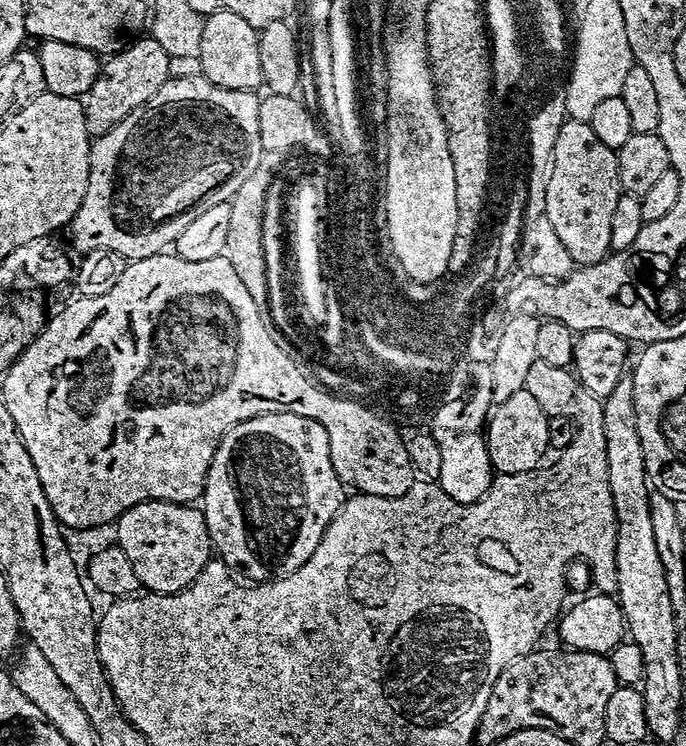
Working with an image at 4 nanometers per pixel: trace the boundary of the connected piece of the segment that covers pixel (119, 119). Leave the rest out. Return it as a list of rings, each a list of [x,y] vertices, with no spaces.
[[[148,34],[136,39],[140,38],[141,40],[136,40],[133,44],[125,43],[119,50],[111,53],[103,61],[90,90],[84,93],[82,103],[84,117],[88,119],[89,137],[106,134],[111,128],[122,123],[134,110],[144,107],[173,75],[174,61],[166,54],[166,50],[162,50],[162,42],[153,40]]]

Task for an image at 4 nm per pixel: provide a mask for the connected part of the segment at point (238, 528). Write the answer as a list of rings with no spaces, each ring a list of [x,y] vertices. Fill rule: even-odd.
[[[267,412],[249,420],[243,420],[241,424],[235,424],[222,438],[222,442],[210,462],[210,470],[206,474],[202,511],[206,518],[206,530],[212,539],[215,555],[223,560],[233,573],[239,574],[241,577],[249,576],[249,578],[244,578],[252,582],[263,582],[277,580],[279,576],[286,574],[294,574],[294,570],[298,570],[298,566],[302,566],[308,561],[310,554],[314,554],[314,550],[318,550],[318,542],[322,542],[322,534],[326,530],[326,526],[330,526],[330,522],[338,514],[338,510],[344,504],[345,499],[346,488],[345,485],[340,483],[340,473],[336,471],[332,459],[327,430],[314,418],[302,418],[302,414]]]

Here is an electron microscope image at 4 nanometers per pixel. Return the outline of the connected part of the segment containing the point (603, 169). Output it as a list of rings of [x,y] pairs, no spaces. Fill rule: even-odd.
[[[565,119],[554,143],[547,180],[544,216],[566,246],[573,265],[597,264],[609,255],[610,217],[622,194],[614,149],[602,143],[587,122]]]

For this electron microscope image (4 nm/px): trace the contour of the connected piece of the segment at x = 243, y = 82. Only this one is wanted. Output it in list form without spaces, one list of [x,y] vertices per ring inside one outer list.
[[[219,11],[207,13],[202,30],[202,50],[198,57],[199,71],[214,86],[222,86],[226,90],[259,89],[264,82],[262,74],[262,58],[258,58],[258,42],[260,34],[257,29],[233,12]]]

